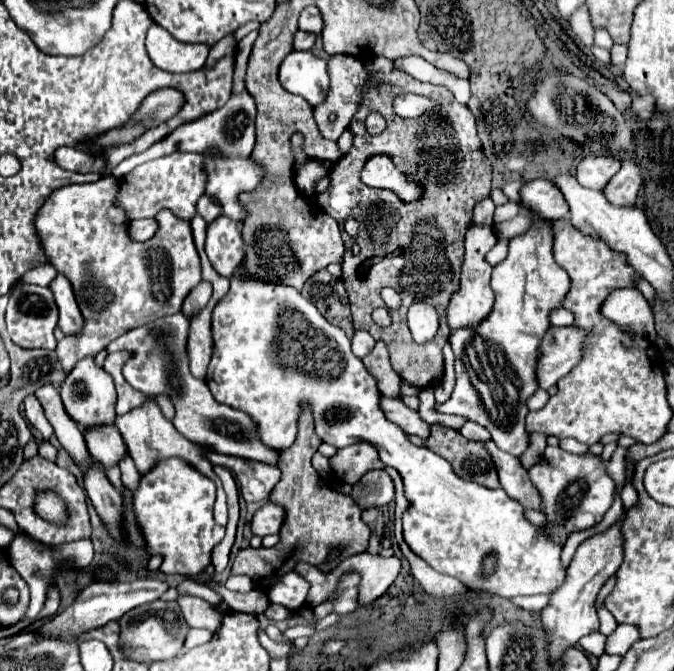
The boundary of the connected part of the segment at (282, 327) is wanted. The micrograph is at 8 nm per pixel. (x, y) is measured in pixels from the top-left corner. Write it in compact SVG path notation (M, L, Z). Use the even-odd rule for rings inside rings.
M234 276L232 282L230 282L228 294L216 304L216 308L214 308L214 312L212 312L212 334L214 334L214 356L212 356L212 362L210 362L210 366L208 366L206 382L208 382L208 386L210 386L210 390L212 390L212 396L216 398L216 402L226 404L226 406L230 406L230 408L234 408L234 410L246 412L246 414L252 418L252 422L256 424L256 428L258 428L258 438L262 440L262 444L268 446L270 450L276 450L276 452L282 452L282 450L290 448L295 441L298 431L298 412L300 412L300 404L302 404L302 402L308 402L308 404L312 406L312 410L316 410L318 436L320 436L324 442L330 442L334 448L344 448L344 446L350 446L350 444L356 444L356 442L368 442L368 444L372 444L372 446L378 450L380 460L384 462L384 466L396 468L396 470L400 472L402 480L404 480L404 492L406 492L406 500L408 500L408 508L404 510L404 516L402 516L402 522L404 522L404 540L406 540L406 544L410 546L410 550L412 550L414 554L422 556L422 560L426 560L434 570L438 570L438 572L442 572L442 574L446 574L446 576L454 576L454 578L462 580L472 592L478 592L478 594L492 594L492 596L500 596L500 598L526 596L526 594L552 594L552 592L558 588L558 584L562 584L562 580L564 580L564 576L566 576L566 572L564 572L564 568L562 568L562 564L560 564L560 552L562 552L562 548L556 546L550 538L546 538L546 534L544 534L540 528L532 526L532 524L524 518L524 514L522 514L522 504L516 502L516 500L512 500L502 488L490 490L490 488L482 488L480 484L466 482L466 480L462 480L462 478L458 478L458 476L454 474L452 466L450 466L442 456L430 452L426 446L414 446L414 444L408 440L406 432L402 432L400 426L396 426L394 422L390 422L390 420L384 416L384 412L378 408L378 396L380 396L380 392L378 392L378 388L376 388L376 380L368 374L368 370L364 368L362 360L356 358L356 356L352 354L352 350L350 350L350 340L348 340L348 336L344 334L344 330L338 328L338 326L334 326L334 324L330 324L330 322L318 312L318 308L316 308L312 302L308 302L306 298L302 298L300 292L296 292L296 290L290 288L290 286L262 284L260 280L252 280L252 278L240 280L240 278ZM488 556L494 556L494 558L496 558L496 568L494 568L494 572L490 572L490 574L484 572L484 560L486 560Z

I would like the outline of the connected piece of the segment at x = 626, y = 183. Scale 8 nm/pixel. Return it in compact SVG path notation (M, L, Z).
M624 160L616 176L602 190L606 200L618 208L634 208L636 194L642 184L642 168L634 160Z

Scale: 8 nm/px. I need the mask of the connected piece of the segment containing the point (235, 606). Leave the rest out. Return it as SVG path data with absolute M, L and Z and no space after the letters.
M210 582L208 586L214 588L232 610L244 610L244 612L250 612L250 614L262 614L268 608L268 596L262 590L252 590L248 594L236 594L236 592L230 592L224 586L214 584L214 582Z

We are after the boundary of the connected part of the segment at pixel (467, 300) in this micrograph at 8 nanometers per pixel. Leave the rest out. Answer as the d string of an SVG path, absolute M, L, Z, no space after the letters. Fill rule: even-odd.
M470 224L466 230L466 254L464 254L464 264L462 264L462 276L460 276L460 288L458 292L454 292L444 308L446 312L446 322L448 326L454 328L462 328L462 326L474 326L478 322L482 322L492 304L494 304L494 292L490 288L490 274L492 274L492 266L486 262L486 254L492 250L492 246L496 244L496 234L490 226L482 226L482 224Z

